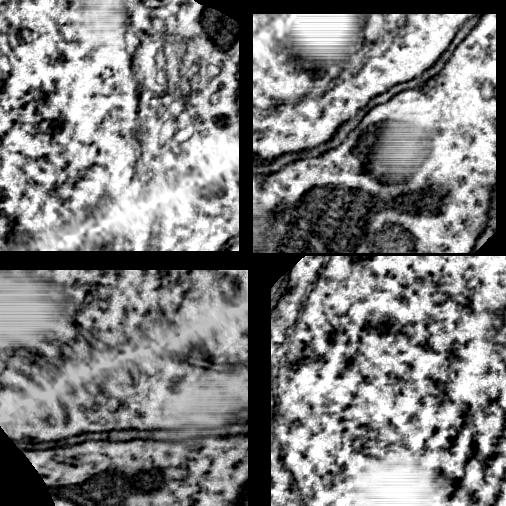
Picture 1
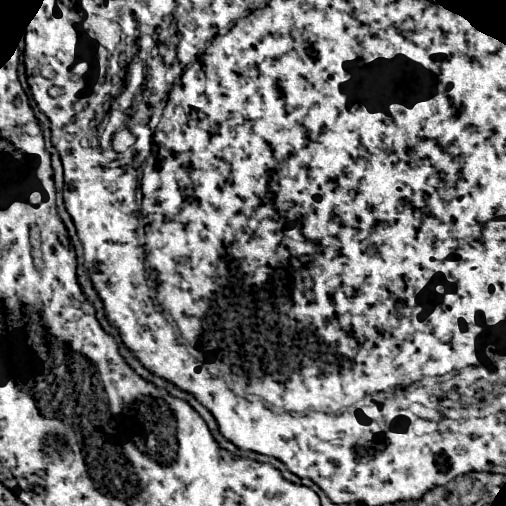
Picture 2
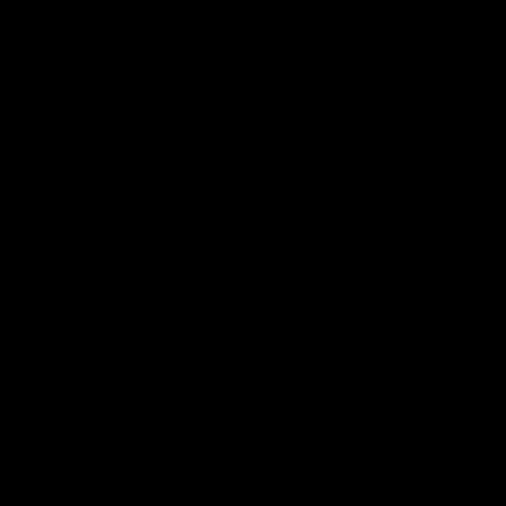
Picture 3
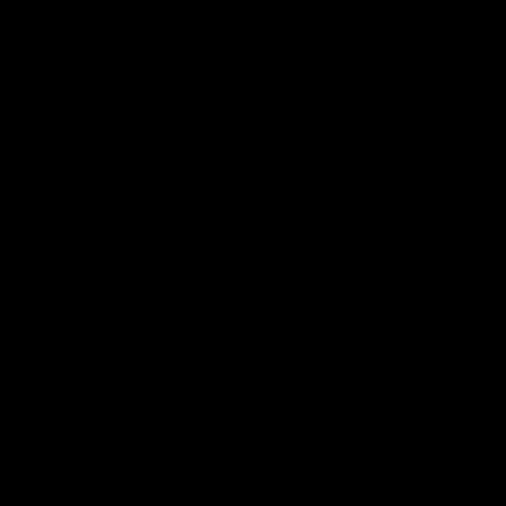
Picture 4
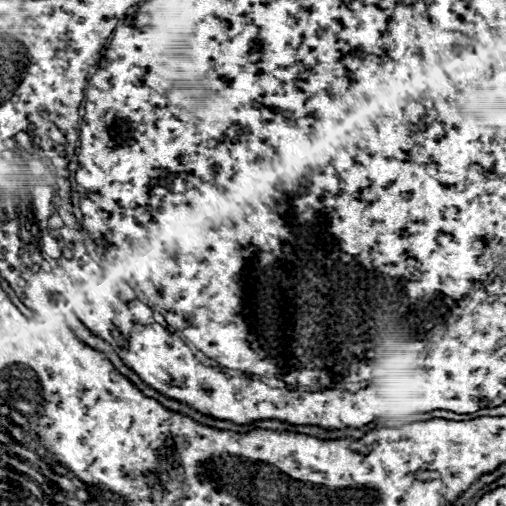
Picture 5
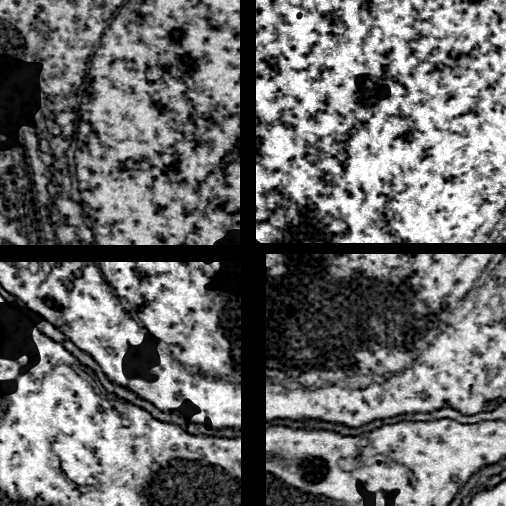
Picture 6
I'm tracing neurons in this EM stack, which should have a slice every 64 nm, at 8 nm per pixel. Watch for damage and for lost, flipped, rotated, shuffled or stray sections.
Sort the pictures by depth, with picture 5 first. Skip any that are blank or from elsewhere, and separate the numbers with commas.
5, 6, 2, 1

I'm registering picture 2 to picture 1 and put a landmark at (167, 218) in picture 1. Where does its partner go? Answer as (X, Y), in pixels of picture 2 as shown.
(318, 418)

